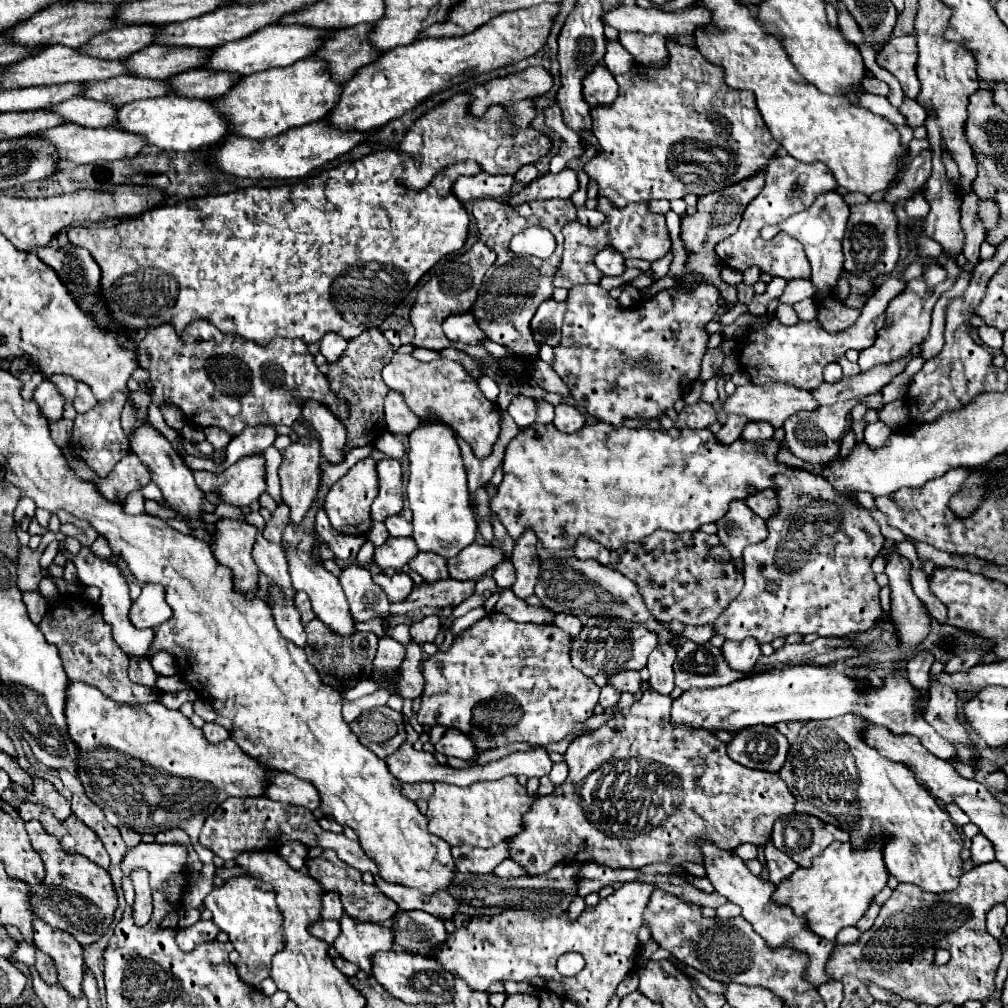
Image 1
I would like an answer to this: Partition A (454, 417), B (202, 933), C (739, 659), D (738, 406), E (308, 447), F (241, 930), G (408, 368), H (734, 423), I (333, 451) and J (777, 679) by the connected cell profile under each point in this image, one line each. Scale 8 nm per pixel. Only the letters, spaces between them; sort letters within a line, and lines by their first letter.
A G
B
C
D
E
F
H
I
J

